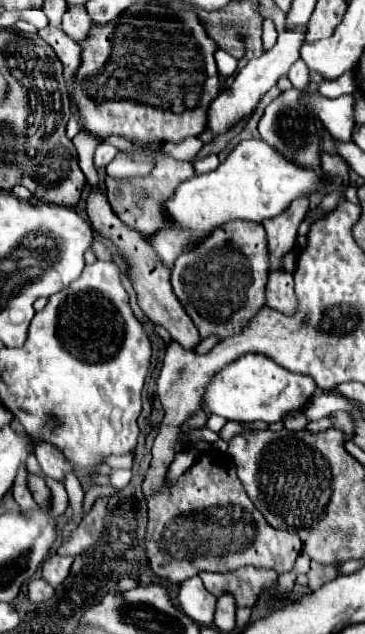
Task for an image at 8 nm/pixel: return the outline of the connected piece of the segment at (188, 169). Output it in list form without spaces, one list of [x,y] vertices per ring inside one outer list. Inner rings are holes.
[[[157,158],[149,176],[125,178],[125,180],[117,180],[109,176],[109,182],[107,182],[109,204],[113,212],[125,224],[137,228],[141,234],[157,234],[157,226],[165,222],[165,208],[161,206],[161,202],[167,202],[169,196],[173,196],[173,192],[177,190],[177,186],[193,176],[195,176],[195,168],[191,162],[179,162],[173,158]]]

